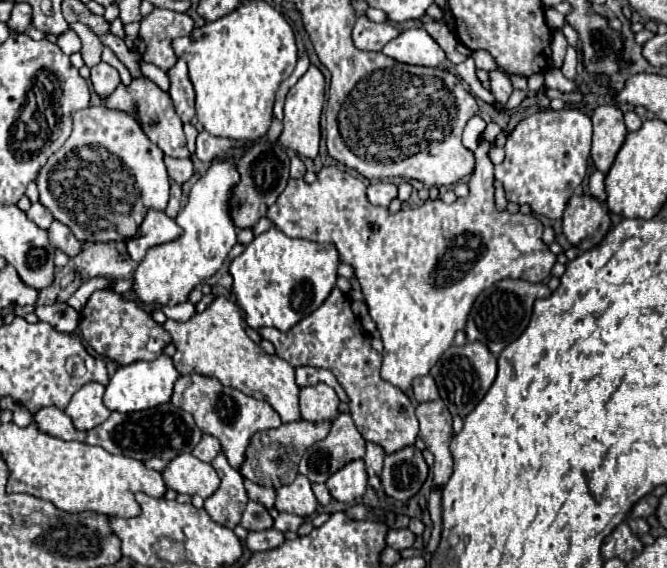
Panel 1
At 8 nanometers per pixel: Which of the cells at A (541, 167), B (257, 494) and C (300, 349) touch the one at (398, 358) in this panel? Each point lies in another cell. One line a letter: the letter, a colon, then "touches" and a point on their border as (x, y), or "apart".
A: touches (493, 172)
B: apart
C: touches (386, 379)

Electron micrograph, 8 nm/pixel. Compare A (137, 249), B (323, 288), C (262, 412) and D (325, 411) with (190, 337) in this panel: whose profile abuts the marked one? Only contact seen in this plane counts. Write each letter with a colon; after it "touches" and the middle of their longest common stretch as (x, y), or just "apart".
A: apart
B: touches (240, 310)
C: touches (239, 391)
D: touches (299, 404)

